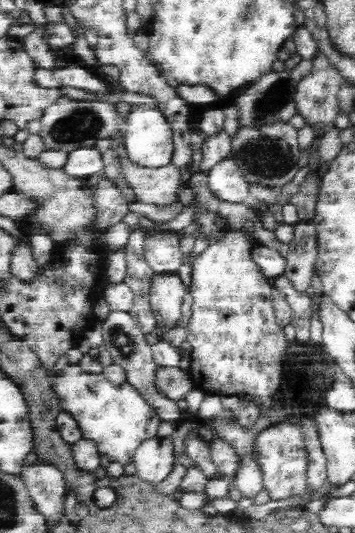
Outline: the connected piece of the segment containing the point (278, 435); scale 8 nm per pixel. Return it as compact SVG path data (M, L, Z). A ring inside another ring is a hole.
M281 422L259 433L257 448L261 450L263 485L271 498L280 500L295 495L307 485L308 459L299 426Z

